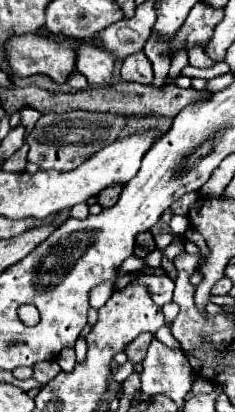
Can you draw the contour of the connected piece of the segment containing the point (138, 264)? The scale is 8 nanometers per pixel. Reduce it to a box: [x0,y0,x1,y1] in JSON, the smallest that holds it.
[120,257,148,273]

